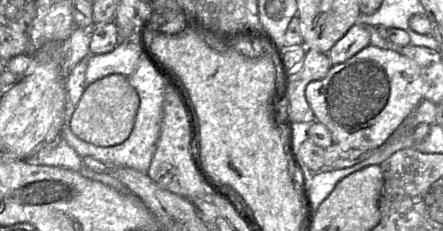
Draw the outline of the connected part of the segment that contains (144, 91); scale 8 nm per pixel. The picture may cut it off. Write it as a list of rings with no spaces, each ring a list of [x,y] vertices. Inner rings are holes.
[[[142,52],[135,72],[128,77],[130,84],[135,88],[140,105],[136,116],[134,128],[126,141],[112,147],[101,147],[77,138],[70,130],[68,123],[63,127],[60,137],[81,157],[92,157],[101,161],[107,167],[131,168],[147,173],[152,162],[160,135],[161,120],[163,116],[163,103],[166,84],[158,69],[146,58]]]

